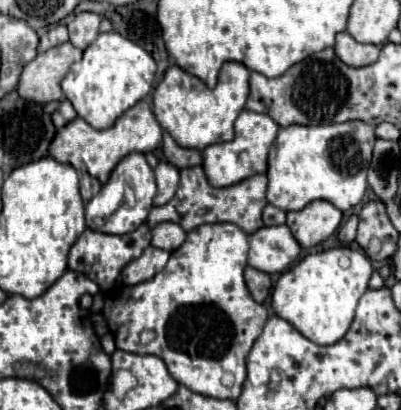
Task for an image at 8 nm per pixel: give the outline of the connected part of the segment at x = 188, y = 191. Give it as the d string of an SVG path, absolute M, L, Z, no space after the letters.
M190 167L180 171L180 185L172 201L168 201L162 207L152 207L148 215L148 225L154 227L162 221L178 223L184 231L190 231L204 223L236 223L244 233L258 231L262 223L262 209L268 205L266 201L266 175L252 175L232 187L212 187L204 175L202 167Z

